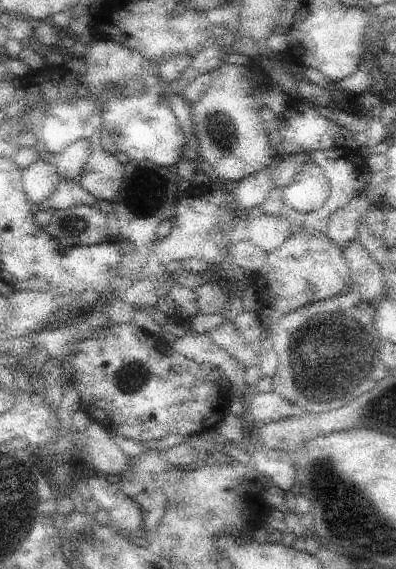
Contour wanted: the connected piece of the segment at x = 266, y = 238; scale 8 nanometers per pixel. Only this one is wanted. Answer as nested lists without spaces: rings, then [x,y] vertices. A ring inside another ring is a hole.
[[[273,213],[257,214],[257,218],[253,215],[253,220],[249,222],[249,234],[251,240],[269,254],[287,241],[290,228],[285,221]]]

